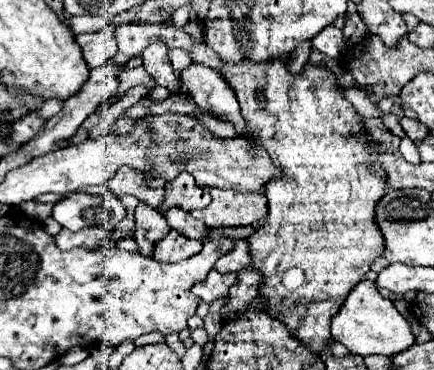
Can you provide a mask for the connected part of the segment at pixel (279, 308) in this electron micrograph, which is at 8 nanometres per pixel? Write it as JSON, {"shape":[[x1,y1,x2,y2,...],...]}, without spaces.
{"shape":[[171,26,171,30,117,30,117,42,119,50,131,56,139,56,153,42,163,42,167,48,181,48,189,52,195,64,219,70,235,90,241,114,247,122,247,138,263,146,275,168,283,172,281,178,267,182,263,192,269,200,269,214,263,226,247,238,251,264,263,276,259,294,267,300,267,314,283,320,287,330,309,346,313,354,321,354,331,340,331,318,339,312,349,290,371,270,373,260,383,254,383,234,379,234,379,226,375,226,375,202,385,194,383,174,371,166,363,118,345,98,337,76,327,66,313,66,309,62,301,74,291,74,287,70,287,58,279,58,279,62,223,62,203,40,191,38,175,26]]}

